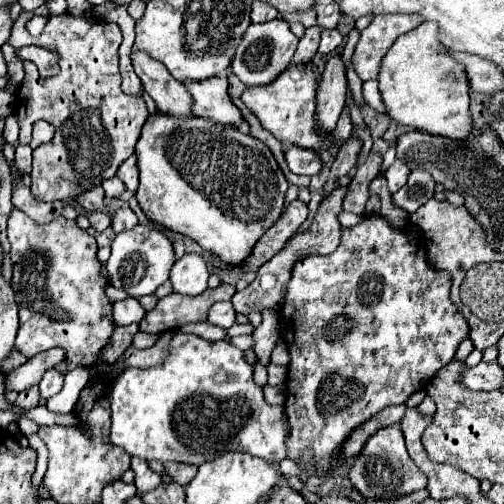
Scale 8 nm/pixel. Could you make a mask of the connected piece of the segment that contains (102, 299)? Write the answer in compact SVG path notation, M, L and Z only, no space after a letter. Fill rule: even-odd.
M13 209L7 225L11 241L11 261L13 261L13 281L15 299L19 305L19 331L15 339L15 349L31 357L51 347L61 347L65 359L73 367L91 367L97 361L97 355L109 343L115 321L113 321L113 303L107 299L107 279L101 275L103 263L97 259L95 237L79 229L75 221L59 217L47 225L31 221L19 209Z

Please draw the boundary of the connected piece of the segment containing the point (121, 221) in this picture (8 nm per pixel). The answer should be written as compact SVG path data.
M121 207L113 213L113 221L111 221L111 229L115 233L121 233L125 229L133 229L137 225L137 215L129 209L129 207Z

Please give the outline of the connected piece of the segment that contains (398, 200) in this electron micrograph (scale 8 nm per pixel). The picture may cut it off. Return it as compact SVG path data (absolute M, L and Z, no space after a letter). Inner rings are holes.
M413 169L409 181L397 193L393 193L393 201L407 213L415 213L423 203L433 197L433 187L435 181L425 169Z

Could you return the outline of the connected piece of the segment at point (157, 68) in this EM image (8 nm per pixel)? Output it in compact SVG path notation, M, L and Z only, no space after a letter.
M133 51L131 63L143 83L143 89L153 97L161 113L181 117L191 115L191 95L175 77L171 77L163 63L147 57L145 51Z

